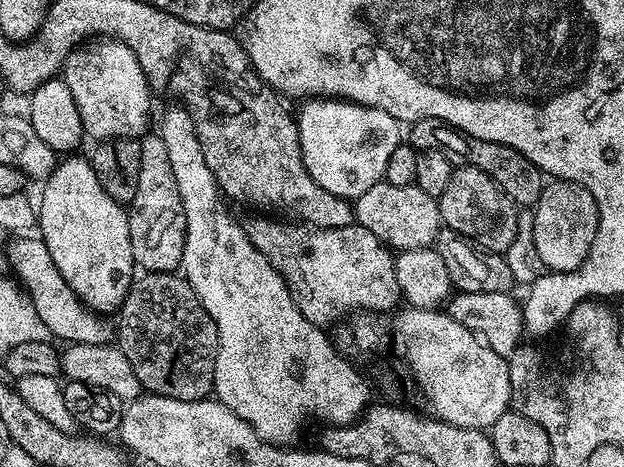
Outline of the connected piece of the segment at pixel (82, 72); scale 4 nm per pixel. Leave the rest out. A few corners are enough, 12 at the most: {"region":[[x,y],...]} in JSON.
{"region":[[102,37],[65,57],[63,77],[90,139],[150,129],[135,52]]}

